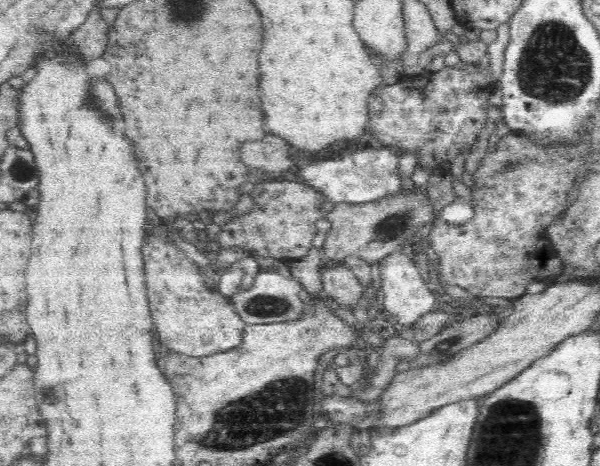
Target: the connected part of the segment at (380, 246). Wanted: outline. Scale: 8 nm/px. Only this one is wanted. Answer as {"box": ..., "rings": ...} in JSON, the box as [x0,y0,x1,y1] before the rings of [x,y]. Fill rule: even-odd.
{"box":[321,183,435,265],"rings":[[[409,183],[395,195],[378,201],[361,204],[339,203],[327,212],[331,224],[321,250],[324,265],[340,264],[346,258],[357,257],[370,264],[381,261],[392,251],[409,248],[410,243],[419,237],[419,229],[433,221],[435,211],[425,190],[418,190]]]}

